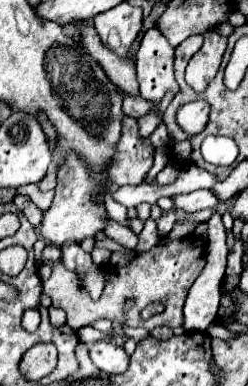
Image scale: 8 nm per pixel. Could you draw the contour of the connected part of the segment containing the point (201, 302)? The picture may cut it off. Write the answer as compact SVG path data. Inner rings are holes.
M213 215L209 219L209 233L207 233L207 265L201 271L201 275L195 279L193 287L189 289L187 301L185 301L185 331L205 331L217 317L217 307L219 307L219 297L221 297L221 281L225 273L225 263L229 255L229 247L225 243L227 231L223 227L221 215Z

